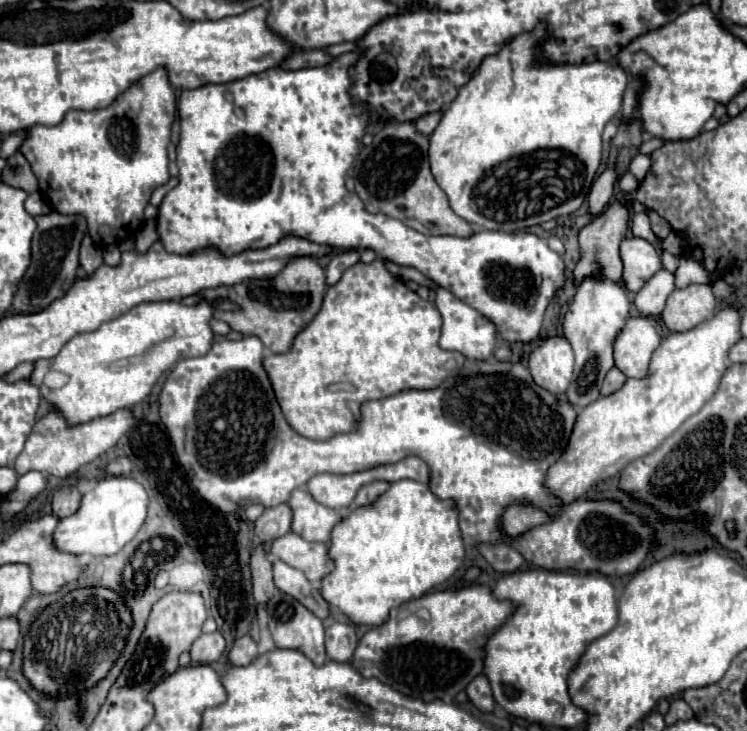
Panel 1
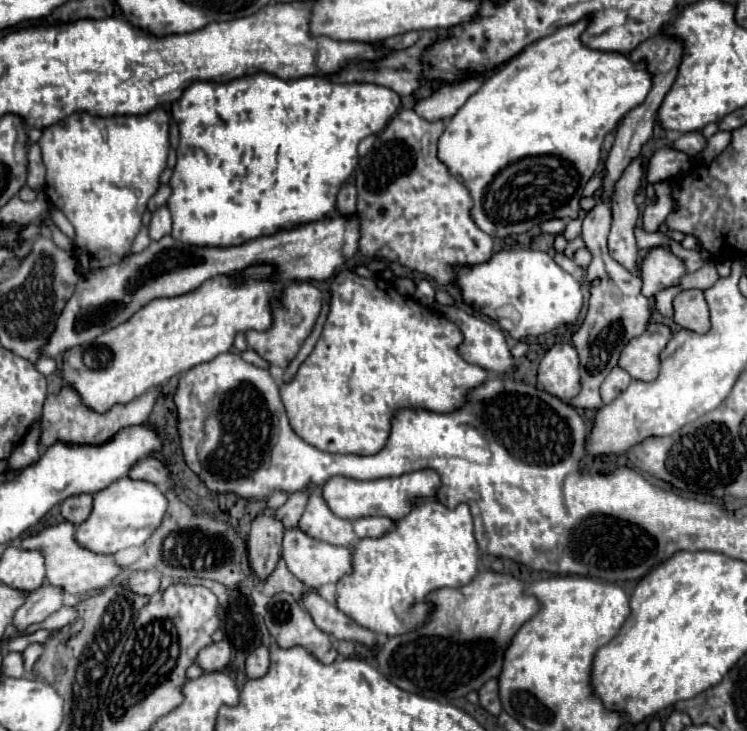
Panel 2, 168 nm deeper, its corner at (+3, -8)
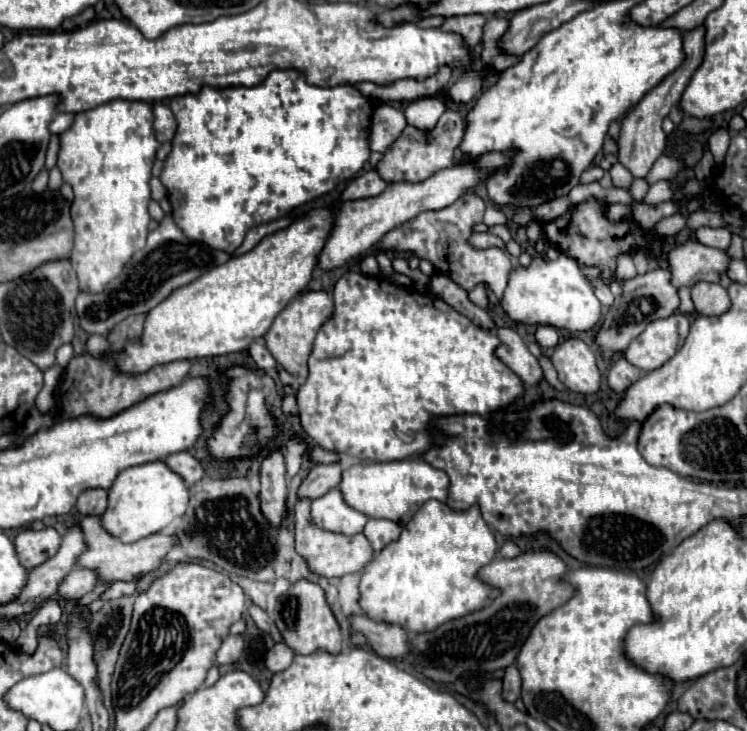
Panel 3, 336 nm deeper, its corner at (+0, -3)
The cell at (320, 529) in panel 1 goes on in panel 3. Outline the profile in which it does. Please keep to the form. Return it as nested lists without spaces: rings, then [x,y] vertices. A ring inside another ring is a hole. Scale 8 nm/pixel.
[[[332,488],[328,494],[316,498],[312,502],[312,520],[330,532],[338,534],[358,534],[364,530],[368,516],[350,508],[342,492],[338,488]]]

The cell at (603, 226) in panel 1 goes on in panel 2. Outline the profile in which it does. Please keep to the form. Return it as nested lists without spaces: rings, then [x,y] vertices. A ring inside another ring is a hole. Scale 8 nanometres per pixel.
[[[635,159],[615,185],[613,195],[613,221],[609,233],[609,255],[629,271],[637,271],[637,241],[635,225],[639,219],[639,209],[635,205],[635,193],[639,181],[643,179],[641,161]]]

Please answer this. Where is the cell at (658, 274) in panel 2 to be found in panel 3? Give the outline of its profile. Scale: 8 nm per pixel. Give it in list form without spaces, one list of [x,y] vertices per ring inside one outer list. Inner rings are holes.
[[[698,240],[684,242],[668,252],[668,264],[672,270],[672,284],[694,286],[700,280],[720,282],[720,276],[728,270],[730,256],[726,250],[710,248]]]

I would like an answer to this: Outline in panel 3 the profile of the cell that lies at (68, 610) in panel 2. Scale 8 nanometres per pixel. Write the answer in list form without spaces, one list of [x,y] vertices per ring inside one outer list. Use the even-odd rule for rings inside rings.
[[[114,582],[106,594],[102,596],[104,600],[112,600],[112,598],[120,598],[120,596],[126,596],[126,594],[134,594],[136,592],[136,582]]]

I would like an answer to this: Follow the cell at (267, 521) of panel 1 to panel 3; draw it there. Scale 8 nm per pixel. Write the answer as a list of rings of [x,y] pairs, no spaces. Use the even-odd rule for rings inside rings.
[[[332,462],[332,464],[314,464],[310,474],[302,480],[300,490],[298,490],[298,498],[320,498],[324,496],[328,490],[336,488],[340,484],[342,476],[340,476],[340,462]]]

